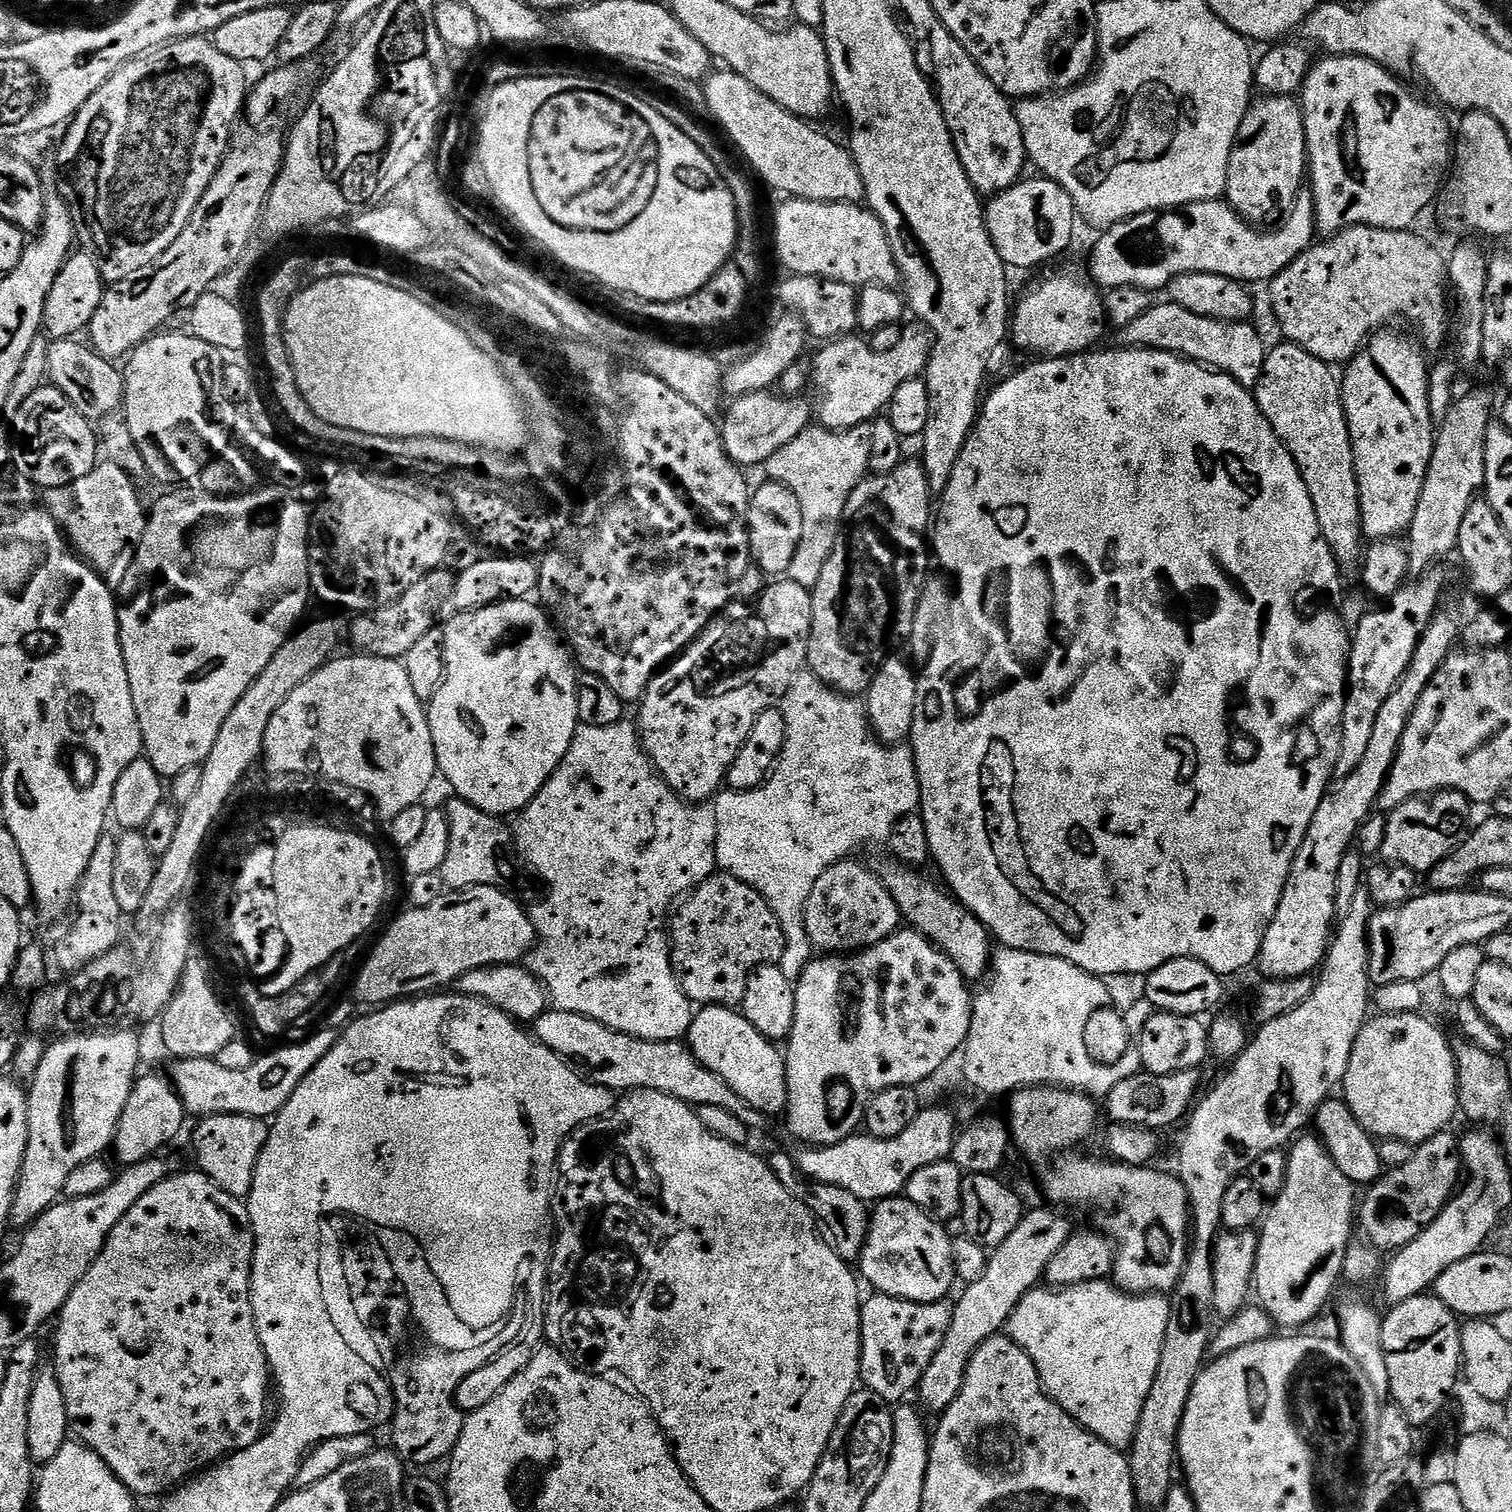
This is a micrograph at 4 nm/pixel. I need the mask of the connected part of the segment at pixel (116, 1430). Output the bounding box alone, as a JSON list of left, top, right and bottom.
[54,1170,270,1498]

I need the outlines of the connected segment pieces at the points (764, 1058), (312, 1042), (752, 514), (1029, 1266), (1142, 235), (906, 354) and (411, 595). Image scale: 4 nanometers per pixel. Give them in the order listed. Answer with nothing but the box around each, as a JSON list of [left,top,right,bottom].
[[686,1007,788,1118],[170,1026,337,1118],[748,482,802,578],[918,1206,1074,1414],[1090,195,1317,290],[811,322,934,430],[352,566,456,660]]

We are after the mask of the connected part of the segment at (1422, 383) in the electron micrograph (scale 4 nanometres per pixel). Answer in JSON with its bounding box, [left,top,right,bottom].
[1340,330,1436,541]

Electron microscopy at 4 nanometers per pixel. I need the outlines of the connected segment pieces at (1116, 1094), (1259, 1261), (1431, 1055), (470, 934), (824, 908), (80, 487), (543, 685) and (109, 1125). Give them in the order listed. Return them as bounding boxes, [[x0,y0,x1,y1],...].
[[1106,1068,1201,1130],[1253,1135,1358,1330],[1342,1014,1458,1145],[356,886,536,1006],[804,859,902,954],[43,462,148,590],[426,599,580,818],[10,1026,140,1229]]

